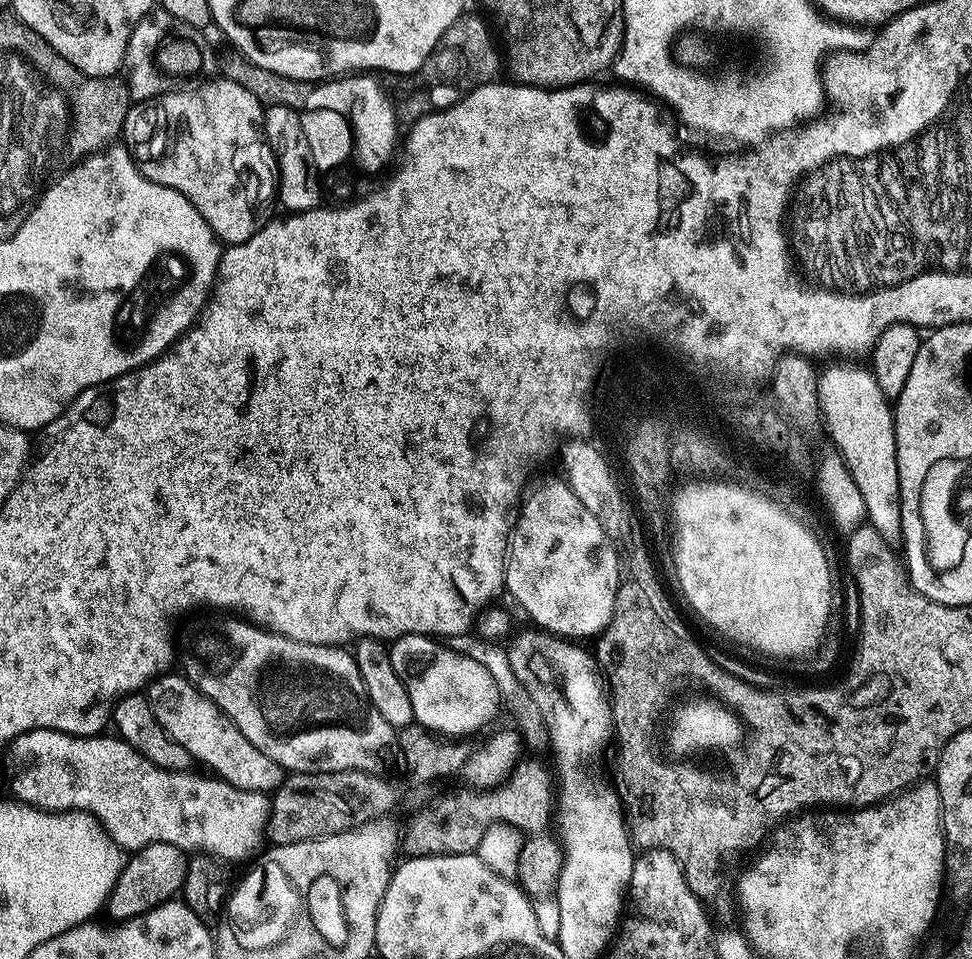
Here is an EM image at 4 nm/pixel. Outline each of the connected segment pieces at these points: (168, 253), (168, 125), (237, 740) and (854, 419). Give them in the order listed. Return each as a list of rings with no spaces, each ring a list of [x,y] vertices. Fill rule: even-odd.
[[[160,248],[152,260],[148,260],[148,268],[136,276],[136,284],[120,296],[120,304],[116,304],[116,312],[112,312],[112,344],[120,348],[120,352],[132,352],[132,348],[140,348],[140,336],[148,333],[152,320],[176,300],[180,293],[192,280],[192,260],[184,256],[184,252],[176,252],[176,248]]]
[[[216,78],[205,79],[208,81],[205,84],[198,85],[197,88],[184,88],[188,86],[180,86],[173,91],[165,92],[164,95],[156,97],[155,100],[133,103],[129,107],[124,119],[122,140],[128,151],[132,153],[136,161],[136,167],[139,168],[143,176],[150,178],[150,182],[158,182],[170,190],[178,190],[178,194],[182,194],[194,205],[198,210],[198,214],[202,214],[202,218],[210,226],[212,235],[225,245],[231,246],[233,244],[244,244],[259,228],[263,228],[268,223],[273,215],[272,200],[274,204],[274,197],[278,192],[278,172],[274,167],[273,157],[270,155],[270,145],[264,135],[265,105],[261,104],[258,98],[254,98],[254,94],[250,94],[250,90],[246,90],[246,86],[238,86],[238,82],[227,78],[219,78],[220,80],[212,79]]]
[[[161,674],[148,685],[146,699],[150,710],[154,710],[154,718],[166,730],[166,734],[178,746],[186,746],[193,761],[205,764],[209,773],[215,774],[230,786],[250,790],[251,792],[275,793],[286,779],[285,769],[280,767],[274,758],[266,758],[238,726],[215,704],[209,696],[205,696],[187,675],[172,676]]]
[[[834,368],[818,376],[818,402],[822,424],[828,427],[835,451],[846,462],[854,478],[854,486],[866,502],[866,520],[882,538],[899,541],[902,536],[900,483],[896,457],[896,425],[894,412],[884,399],[871,371],[864,368]]]

